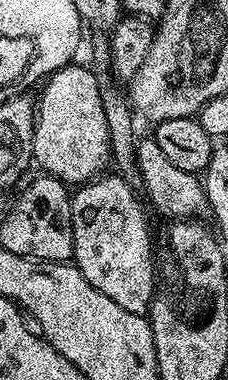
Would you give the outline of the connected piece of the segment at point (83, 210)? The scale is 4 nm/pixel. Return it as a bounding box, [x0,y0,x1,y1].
[71,176,157,315]

